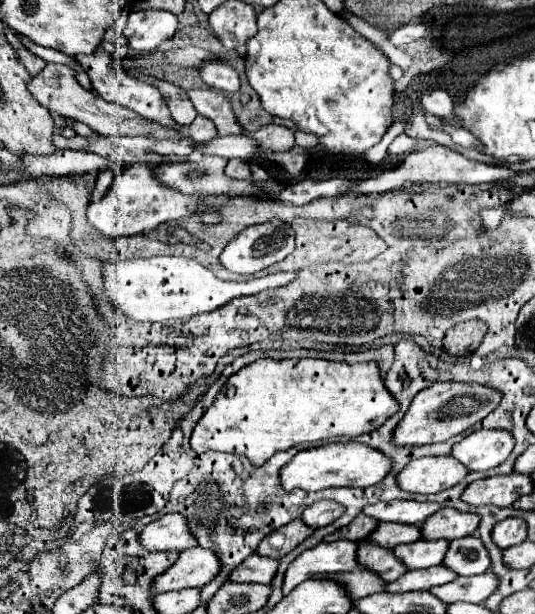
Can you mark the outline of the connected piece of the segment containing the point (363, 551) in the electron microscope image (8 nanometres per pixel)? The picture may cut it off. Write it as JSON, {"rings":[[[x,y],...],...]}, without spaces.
{"rings":[[[362,539],[358,543],[358,561],[372,569],[374,573],[378,573],[384,581],[396,581],[400,575],[404,575],[408,569],[406,565],[402,565],[402,561],[398,561],[398,557],[394,557],[392,549],[386,549],[382,545],[370,545],[370,541]]]}

